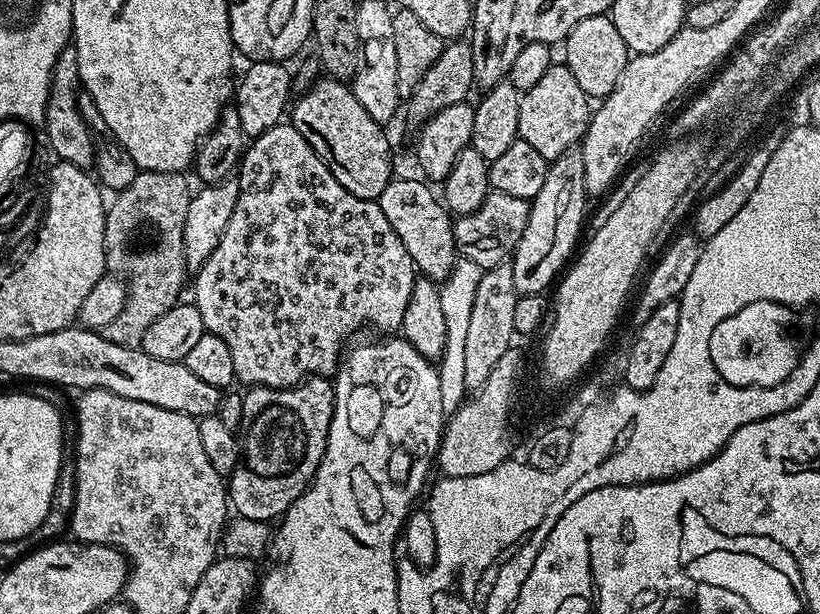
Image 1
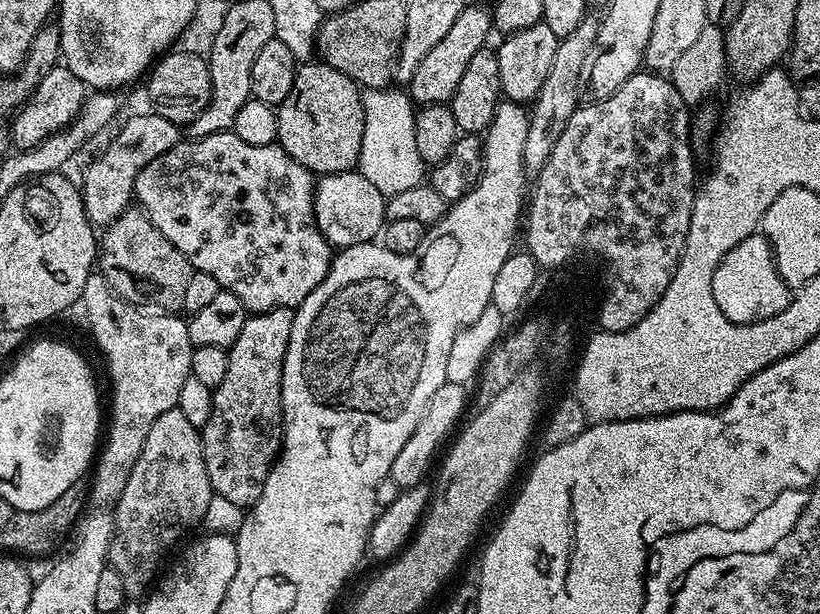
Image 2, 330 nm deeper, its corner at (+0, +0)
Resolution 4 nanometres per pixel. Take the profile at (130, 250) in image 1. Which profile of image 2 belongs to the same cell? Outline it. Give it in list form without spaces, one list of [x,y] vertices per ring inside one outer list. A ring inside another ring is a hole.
[[[128,207],[113,224],[107,225],[103,232],[98,240],[98,272],[114,290],[114,294],[118,294],[129,304],[151,306],[156,310],[176,310],[183,305],[186,282],[190,282],[194,269],[186,257],[173,246],[170,238],[166,238],[166,234],[162,234],[162,230],[158,230],[154,222],[150,222],[143,208]]]

